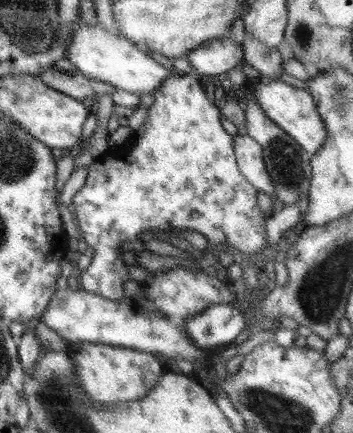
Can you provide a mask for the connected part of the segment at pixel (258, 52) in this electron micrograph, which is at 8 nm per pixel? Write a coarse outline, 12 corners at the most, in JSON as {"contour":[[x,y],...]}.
{"contour":[[245,34],[244,60],[261,80],[281,80],[283,59]]}

